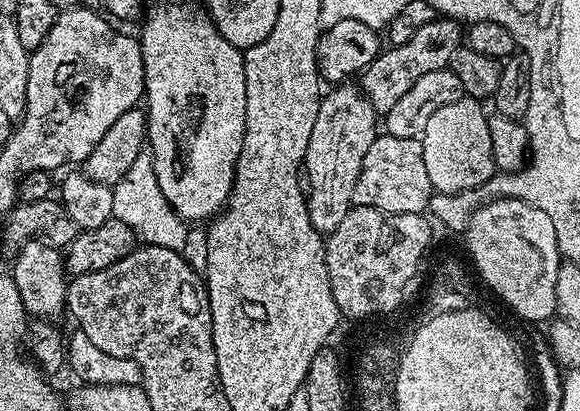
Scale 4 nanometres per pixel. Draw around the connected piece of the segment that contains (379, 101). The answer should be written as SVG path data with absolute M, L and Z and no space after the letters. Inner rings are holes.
M454 17L435 18L433 23L416 29L416 33L412 33L412 37L404 45L387 46L387 51L385 48L365 67L360 77L360 87L365 98L374 106L375 112L385 113L392 109L392 105L396 105L396 101L400 101L400 97L404 97L404 93L408 93L408 89L412 89L412 85L416 85L416 81L424 77L424 73L449 68L450 58L458 52L464 39L463 28L458 26L459 20Z

